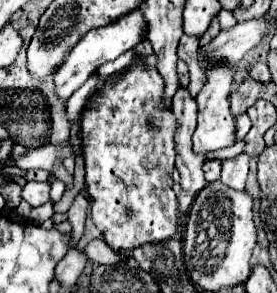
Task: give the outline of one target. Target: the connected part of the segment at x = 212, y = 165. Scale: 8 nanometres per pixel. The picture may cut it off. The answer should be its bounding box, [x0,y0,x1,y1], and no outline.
[203,159,221,183]

